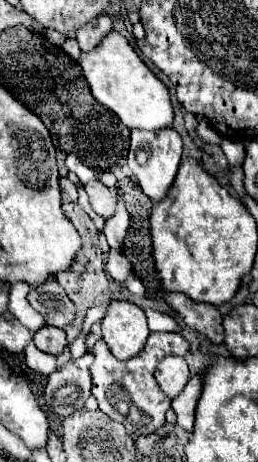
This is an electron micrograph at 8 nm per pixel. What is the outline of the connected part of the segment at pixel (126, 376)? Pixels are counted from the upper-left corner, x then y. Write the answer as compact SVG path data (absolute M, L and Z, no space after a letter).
M149 333L145 349L127 361L117 361L113 353L109 353L109 347L105 345L103 339L95 343L91 349L95 361L91 365L91 377L93 377L93 397L99 401L99 409L109 415L113 421L119 421L127 427L127 431L137 431L131 433L131 437L139 435L149 435L155 433L159 427L165 425L165 411L171 407L169 397L159 389L155 383L153 371L157 363L169 355L177 355L177 349L189 349L189 341L179 335L179 333Z

